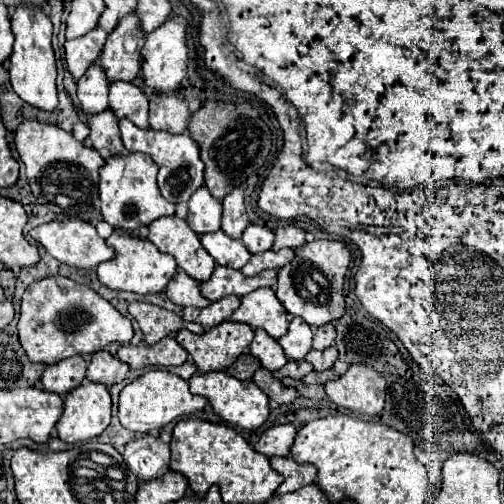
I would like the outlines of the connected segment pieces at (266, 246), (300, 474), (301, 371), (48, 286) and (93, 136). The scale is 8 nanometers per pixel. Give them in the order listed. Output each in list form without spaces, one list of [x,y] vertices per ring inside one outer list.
[[[250,224],[244,234],[242,234],[242,244],[248,248],[250,254],[260,254],[272,248],[274,244],[274,232],[264,228],[264,226],[256,226]]]
[[[290,456],[288,458],[270,458],[270,464],[276,472],[280,472],[280,476],[284,476],[284,482],[276,490],[276,496],[294,492],[316,480],[316,468],[312,464],[298,464]]]
[[[302,360],[302,362],[286,362],[286,366],[284,368],[280,368],[280,370],[276,370],[276,374],[274,374],[274,378],[278,378],[278,380],[282,380],[282,378],[294,378],[294,380],[302,380],[306,374],[310,374],[312,372],[312,364],[308,364],[306,360]]]
[[[44,278],[30,284],[22,296],[18,320],[18,338],[28,358],[38,364],[56,364],[70,356],[88,356],[104,350],[108,344],[128,344],[132,340],[132,322],[124,318],[108,300],[92,288],[70,278]]]
[[[110,110],[90,116],[88,126],[90,126],[88,140],[90,140],[92,148],[98,148],[98,152],[108,150],[110,156],[126,156],[128,154],[128,150],[124,148],[124,144],[120,140],[118,120]]]

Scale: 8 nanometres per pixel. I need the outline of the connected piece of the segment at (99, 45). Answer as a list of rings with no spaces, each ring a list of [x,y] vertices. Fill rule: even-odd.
[[[94,28],[90,30],[86,36],[82,38],[76,38],[76,40],[68,40],[64,44],[66,48],[66,54],[64,54],[64,60],[68,64],[68,70],[72,74],[72,78],[78,82],[84,72],[98,60],[102,48],[104,48],[104,42],[106,42],[106,32],[102,28]]]

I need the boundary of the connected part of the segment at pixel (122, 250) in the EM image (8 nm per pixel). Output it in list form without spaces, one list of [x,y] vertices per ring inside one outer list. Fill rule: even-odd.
[[[114,230],[114,234],[106,240],[110,248],[116,250],[116,258],[98,266],[98,280],[110,290],[124,290],[136,294],[156,294],[164,292],[178,266],[176,260],[168,254],[162,254],[148,240],[140,240],[136,234],[126,234],[124,230]]]

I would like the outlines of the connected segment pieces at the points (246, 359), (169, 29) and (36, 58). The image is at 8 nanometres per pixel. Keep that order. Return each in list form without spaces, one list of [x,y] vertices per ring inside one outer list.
[[[242,354],[226,372],[230,374],[230,376],[234,376],[234,378],[238,378],[238,380],[250,380],[252,378],[252,374],[256,372],[260,368],[260,364],[256,362],[256,358],[252,360],[252,356],[248,356],[248,354]]]
[[[172,16],[166,20],[160,28],[150,32],[146,36],[144,48],[142,48],[142,80],[148,88],[152,88],[156,94],[168,94],[174,92],[182,78],[186,76],[186,60],[188,60],[188,48],[186,48],[186,20],[180,16]]]
[[[18,6],[12,16],[14,52],[10,56],[10,84],[14,92],[30,106],[40,110],[56,110],[56,60],[52,50],[52,22],[42,8]]]

